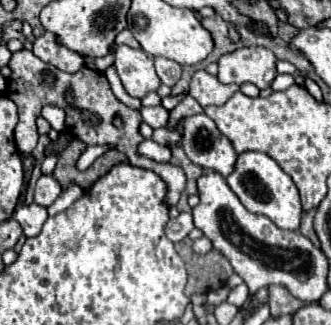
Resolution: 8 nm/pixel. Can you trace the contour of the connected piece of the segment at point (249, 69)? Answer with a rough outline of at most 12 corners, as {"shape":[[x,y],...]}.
{"shape":[[240,48],[218,60],[224,84],[252,82],[260,90],[276,78],[268,48]]}

